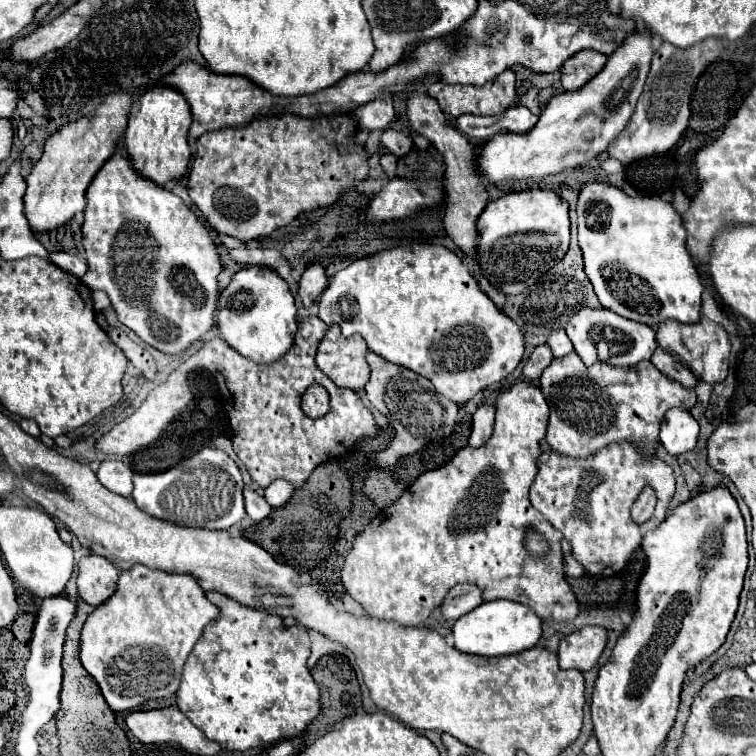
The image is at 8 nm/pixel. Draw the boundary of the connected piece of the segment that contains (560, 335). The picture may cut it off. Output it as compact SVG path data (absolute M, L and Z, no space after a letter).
M564 329L552 331L552 333L548 335L548 341L546 341L546 343L550 345L554 357L564 357L564 355L568 355L570 351L574 351L574 347L572 347L572 343L570 343L570 339L568 339L568 335L566 335Z

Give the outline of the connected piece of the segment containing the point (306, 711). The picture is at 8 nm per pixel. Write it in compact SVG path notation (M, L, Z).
M208 591L206 597L220 609L220 617L204 627L200 639L186 659L182 683L176 691L176 703L180 711L206 737L220 743L222 749L228 751L248 751L302 735L302 731L320 713L320 691L306 667L310 657L308 631L298 625L286 627L280 617L246 607L218 591Z

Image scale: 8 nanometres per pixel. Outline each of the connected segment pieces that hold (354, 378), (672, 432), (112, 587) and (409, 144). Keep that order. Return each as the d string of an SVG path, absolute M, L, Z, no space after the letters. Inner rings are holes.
M332 325L324 335L316 365L338 385L346 389L364 389L370 379L370 367L366 363L366 341L362 335L344 337L338 325Z
M672 409L666 411L662 427L660 427L660 441L670 455L682 455L696 447L698 439L698 423L686 409Z
M100 555L82 557L78 573L78 595L88 605L102 605L116 591L116 581L120 571Z
M392 128L386 129L382 133L380 141L384 148L397 157L404 156L414 146L412 137L406 136Z

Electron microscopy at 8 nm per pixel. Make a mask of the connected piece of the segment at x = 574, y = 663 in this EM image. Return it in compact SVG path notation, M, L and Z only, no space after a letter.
M584 627L560 641L558 661L562 669L590 671L606 647L604 627Z

